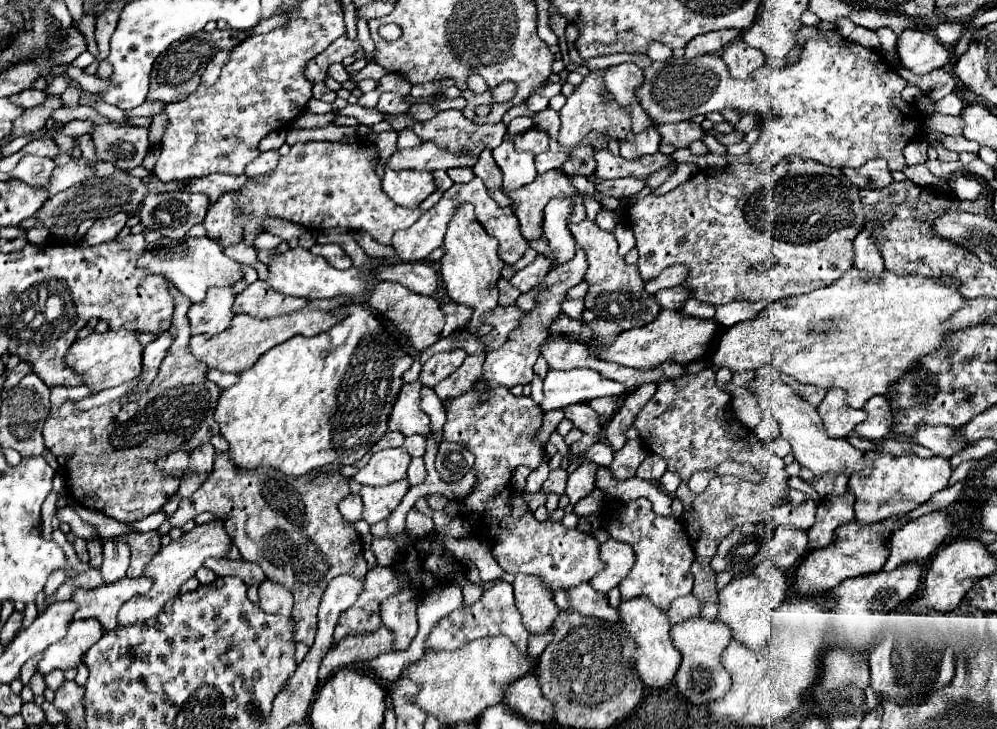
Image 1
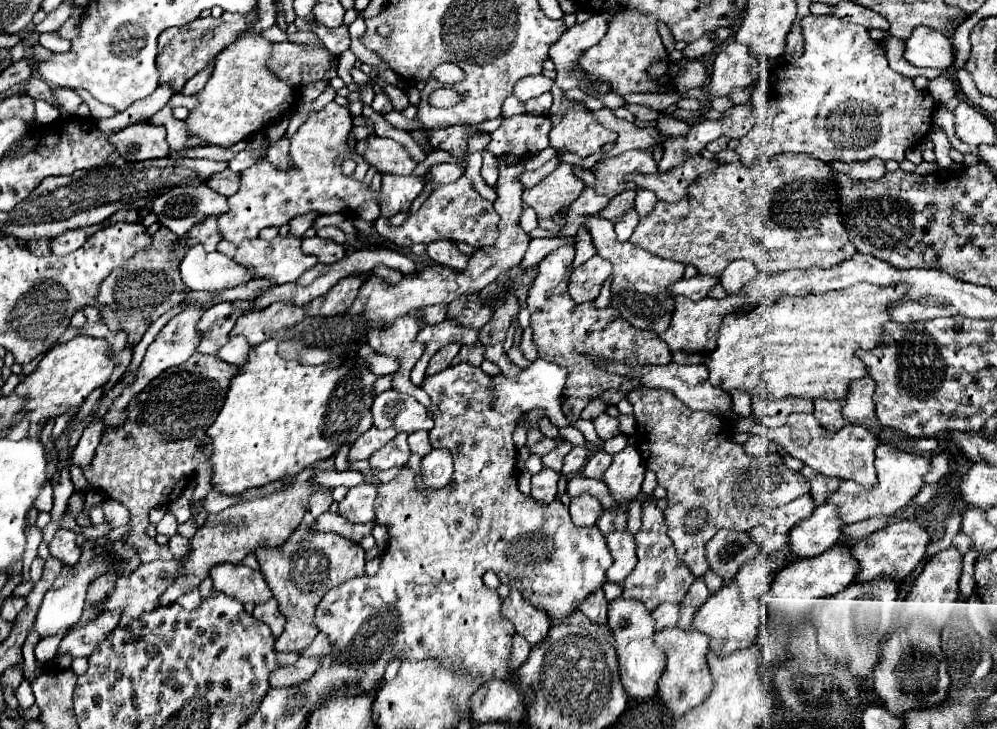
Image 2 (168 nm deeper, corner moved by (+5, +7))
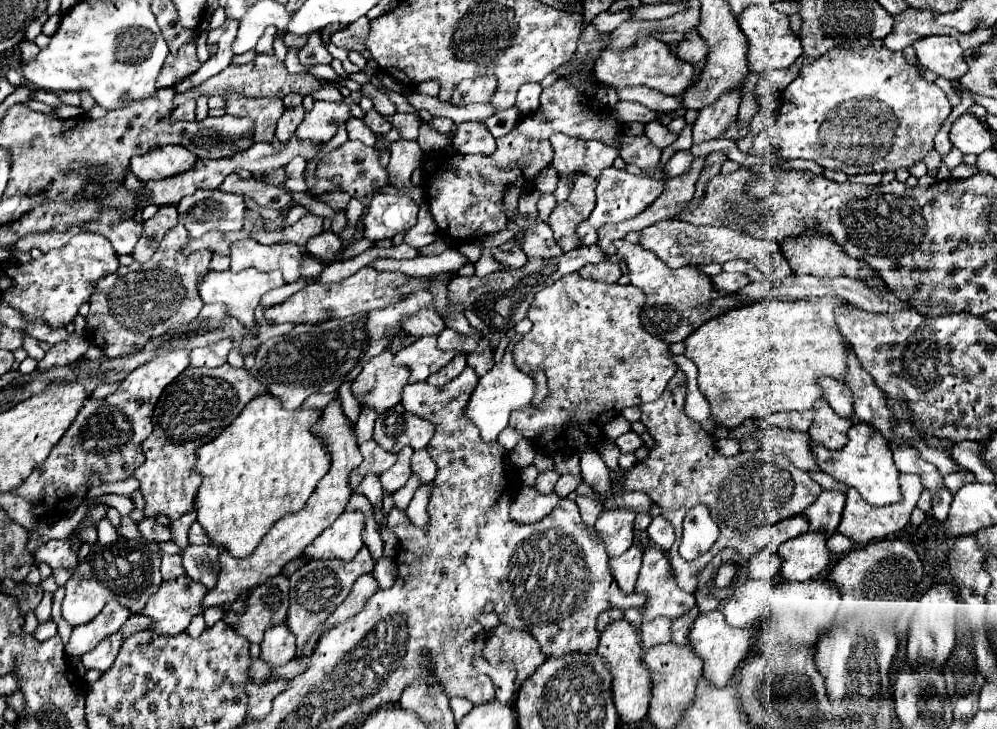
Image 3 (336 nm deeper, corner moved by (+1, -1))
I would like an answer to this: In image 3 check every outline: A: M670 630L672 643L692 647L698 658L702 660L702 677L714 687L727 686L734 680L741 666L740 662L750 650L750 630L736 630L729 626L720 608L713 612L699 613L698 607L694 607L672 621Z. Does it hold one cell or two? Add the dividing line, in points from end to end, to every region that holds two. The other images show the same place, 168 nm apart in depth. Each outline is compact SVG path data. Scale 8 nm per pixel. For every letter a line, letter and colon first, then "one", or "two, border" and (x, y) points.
A: two, border (699, 613), (691, 623), (686, 636), (688, 644)

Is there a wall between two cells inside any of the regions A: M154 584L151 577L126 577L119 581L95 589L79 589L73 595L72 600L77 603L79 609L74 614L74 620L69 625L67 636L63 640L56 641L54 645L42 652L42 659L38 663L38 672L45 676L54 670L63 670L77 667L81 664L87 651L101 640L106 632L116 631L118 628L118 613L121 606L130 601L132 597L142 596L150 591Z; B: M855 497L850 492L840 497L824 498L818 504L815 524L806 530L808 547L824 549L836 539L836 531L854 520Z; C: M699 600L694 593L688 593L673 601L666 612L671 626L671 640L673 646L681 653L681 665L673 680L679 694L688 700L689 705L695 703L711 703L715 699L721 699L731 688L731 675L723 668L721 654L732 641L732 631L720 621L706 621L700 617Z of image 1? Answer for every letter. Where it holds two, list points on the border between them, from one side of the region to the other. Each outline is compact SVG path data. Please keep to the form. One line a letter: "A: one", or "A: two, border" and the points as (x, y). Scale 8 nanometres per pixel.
A: two, border (74, 620), (89, 617), (95, 618), (105, 632)
B: one
C: two, border (699, 616), (692, 616), (672, 626)

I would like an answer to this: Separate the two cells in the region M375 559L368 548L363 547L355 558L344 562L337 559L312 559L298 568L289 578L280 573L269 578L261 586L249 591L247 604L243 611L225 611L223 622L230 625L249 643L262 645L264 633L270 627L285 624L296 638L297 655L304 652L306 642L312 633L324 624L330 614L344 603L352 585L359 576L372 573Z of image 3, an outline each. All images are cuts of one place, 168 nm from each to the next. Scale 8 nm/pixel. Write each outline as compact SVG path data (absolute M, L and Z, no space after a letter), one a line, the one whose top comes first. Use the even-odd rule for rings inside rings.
M363 547L350 561L312 559L289 576L290 607L285 626L292 631L296 638L298 656L304 652L306 642L309 641L312 633L324 624L325 620L340 604L344 603L344 599L349 596L352 585L357 582L357 578L372 573L374 564L374 557L370 555L368 548Z
M280 573L277 576L269 578L261 586L255 586L249 591L247 604L243 611L225 611L223 622L230 625L236 633L241 634L249 643L262 645L264 633L270 627L285 624L290 607L289 598L289 578Z

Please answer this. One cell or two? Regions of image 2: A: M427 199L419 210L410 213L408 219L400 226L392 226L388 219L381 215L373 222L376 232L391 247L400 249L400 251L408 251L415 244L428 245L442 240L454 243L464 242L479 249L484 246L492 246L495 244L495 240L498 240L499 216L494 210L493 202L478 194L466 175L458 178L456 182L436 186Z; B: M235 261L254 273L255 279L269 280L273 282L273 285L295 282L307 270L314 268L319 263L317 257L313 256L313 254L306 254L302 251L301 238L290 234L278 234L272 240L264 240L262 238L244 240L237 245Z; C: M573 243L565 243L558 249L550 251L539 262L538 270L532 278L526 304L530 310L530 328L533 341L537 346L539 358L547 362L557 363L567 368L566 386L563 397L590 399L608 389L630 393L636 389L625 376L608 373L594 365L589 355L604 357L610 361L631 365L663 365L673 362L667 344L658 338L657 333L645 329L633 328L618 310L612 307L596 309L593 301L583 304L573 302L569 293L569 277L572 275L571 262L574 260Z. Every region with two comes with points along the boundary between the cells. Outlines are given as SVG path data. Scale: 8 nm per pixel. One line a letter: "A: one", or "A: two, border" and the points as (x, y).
A: one
B: one
C: one

